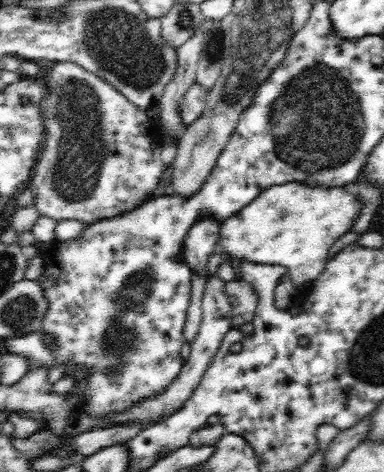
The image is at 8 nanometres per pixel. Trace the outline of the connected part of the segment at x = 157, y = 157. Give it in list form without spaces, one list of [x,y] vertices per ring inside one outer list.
[[[54,63],[52,71],[50,71],[48,97],[43,99],[39,104],[42,110],[43,125],[46,133],[46,141],[43,142],[46,149],[42,149],[39,154],[39,158],[33,168],[28,186],[30,192],[32,192],[32,195],[34,196],[33,208],[36,210],[39,217],[47,217],[56,223],[66,221],[66,219],[71,219],[72,221],[80,221],[87,225],[99,222],[100,220],[112,219],[120,214],[135,210],[142,201],[148,200],[153,196],[165,169],[165,162],[162,160],[164,137],[162,137],[162,132],[157,121],[150,118],[146,111],[140,107],[136,107],[133,103],[130,103],[109,83],[92,75],[83,67],[76,65],[76,63]]]

